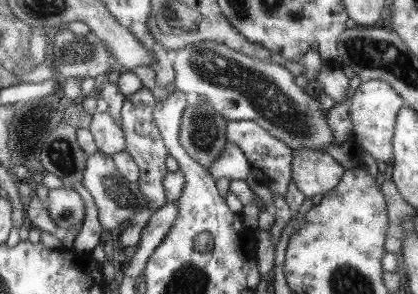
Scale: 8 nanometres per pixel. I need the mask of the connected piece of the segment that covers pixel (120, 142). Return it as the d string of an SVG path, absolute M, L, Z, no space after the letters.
M108 111L96 112L92 116L89 130L98 150L106 155L113 156L117 152L126 150L126 140L121 125Z

